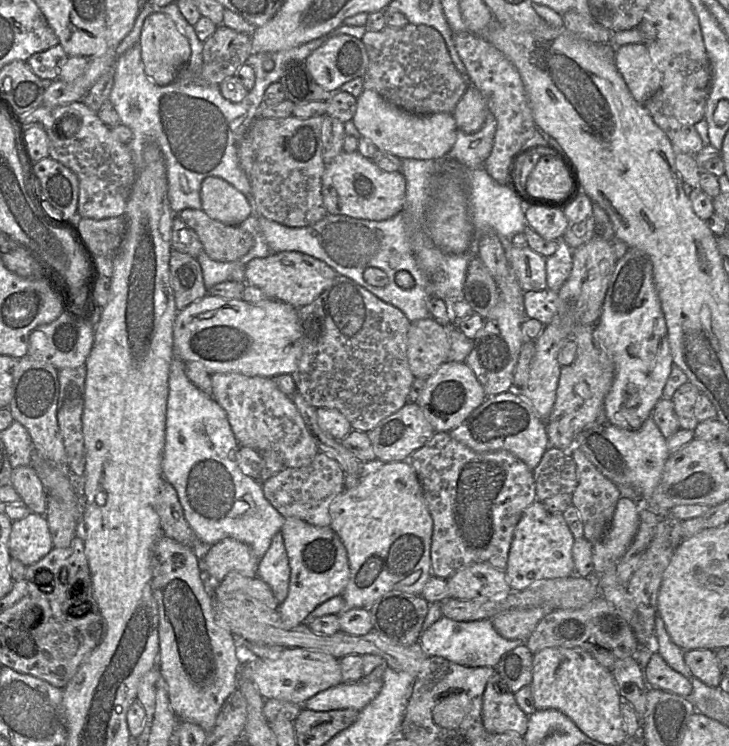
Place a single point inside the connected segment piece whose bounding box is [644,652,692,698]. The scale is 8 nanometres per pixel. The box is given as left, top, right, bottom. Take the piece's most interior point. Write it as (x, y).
(658, 674)

